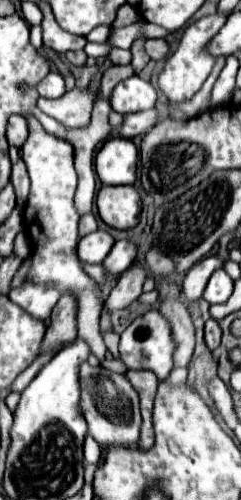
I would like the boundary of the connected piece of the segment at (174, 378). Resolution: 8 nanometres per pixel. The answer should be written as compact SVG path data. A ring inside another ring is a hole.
M180 368L172 369L170 375L168 375L168 379L166 379L166 383L168 385L174 385L174 387L185 385L187 382L188 369Z

